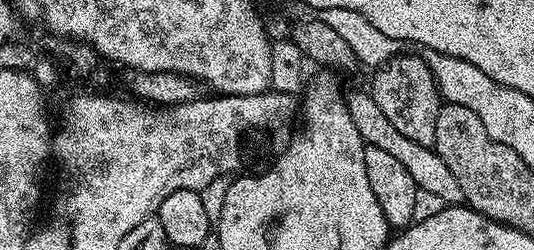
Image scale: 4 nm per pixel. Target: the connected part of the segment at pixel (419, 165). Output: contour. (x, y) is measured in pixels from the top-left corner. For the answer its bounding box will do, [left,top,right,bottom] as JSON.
[346,89,463,204]

